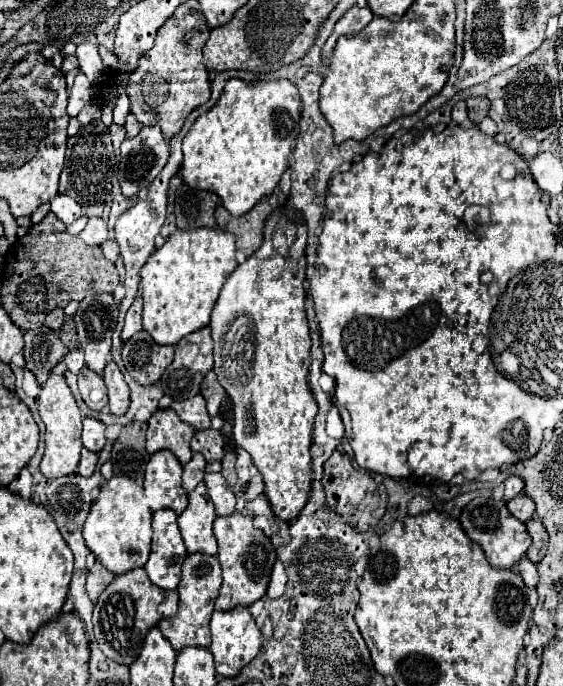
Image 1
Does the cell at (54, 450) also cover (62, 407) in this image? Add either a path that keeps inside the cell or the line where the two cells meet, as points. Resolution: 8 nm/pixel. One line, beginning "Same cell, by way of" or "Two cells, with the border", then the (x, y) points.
Same cell, by way of (58, 428)

